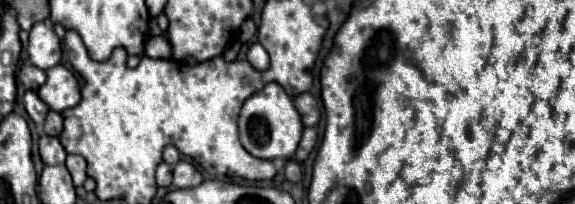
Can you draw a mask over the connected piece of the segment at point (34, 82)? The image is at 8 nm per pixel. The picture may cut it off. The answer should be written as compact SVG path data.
M22 64L20 72L18 72L18 80L22 82L22 86L26 90L34 90L36 92L46 82L46 72L36 68L36 66L32 66L32 64Z

